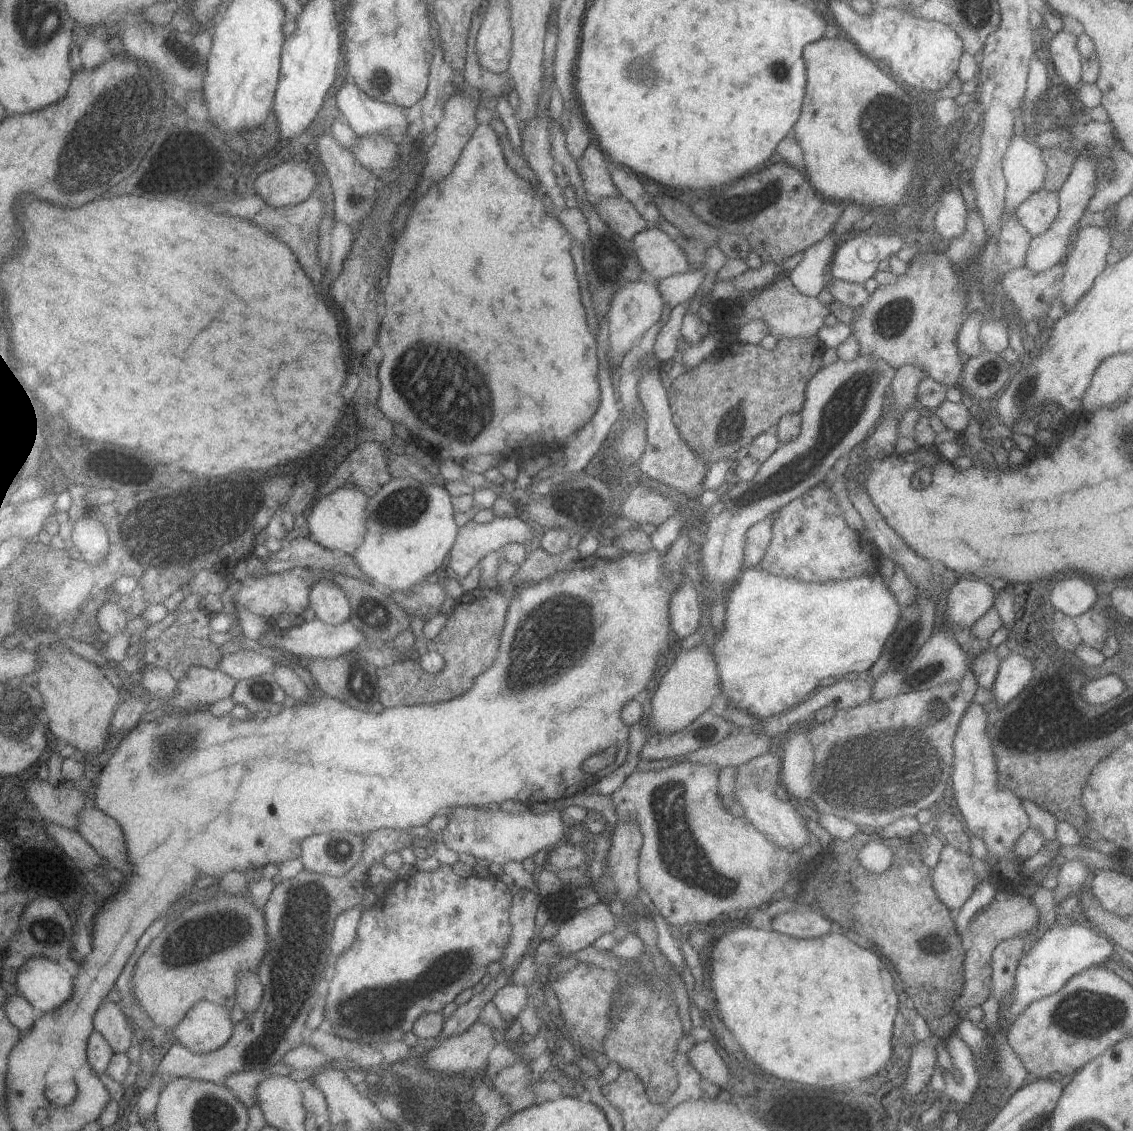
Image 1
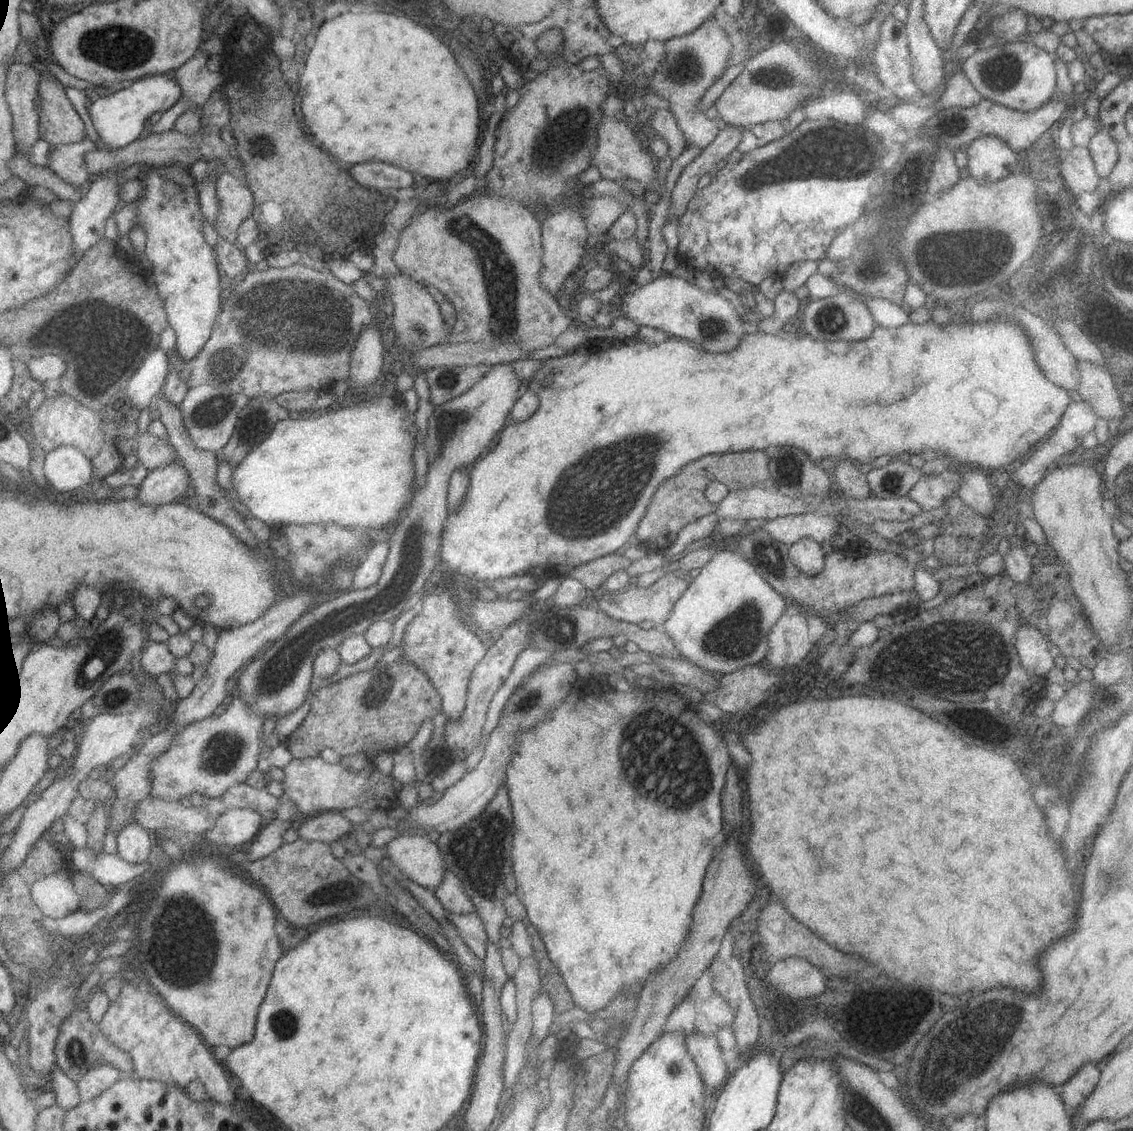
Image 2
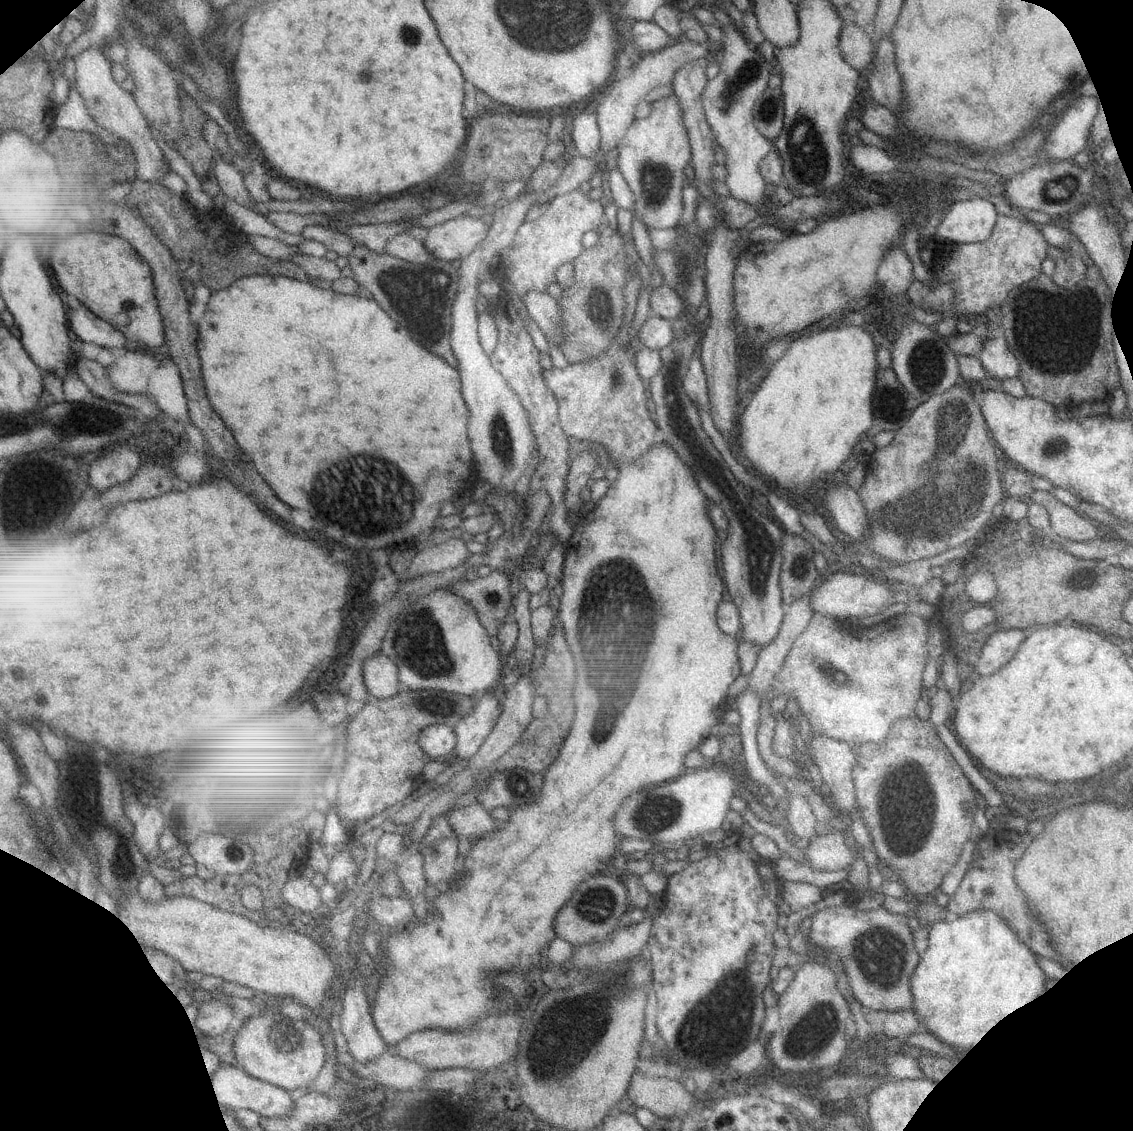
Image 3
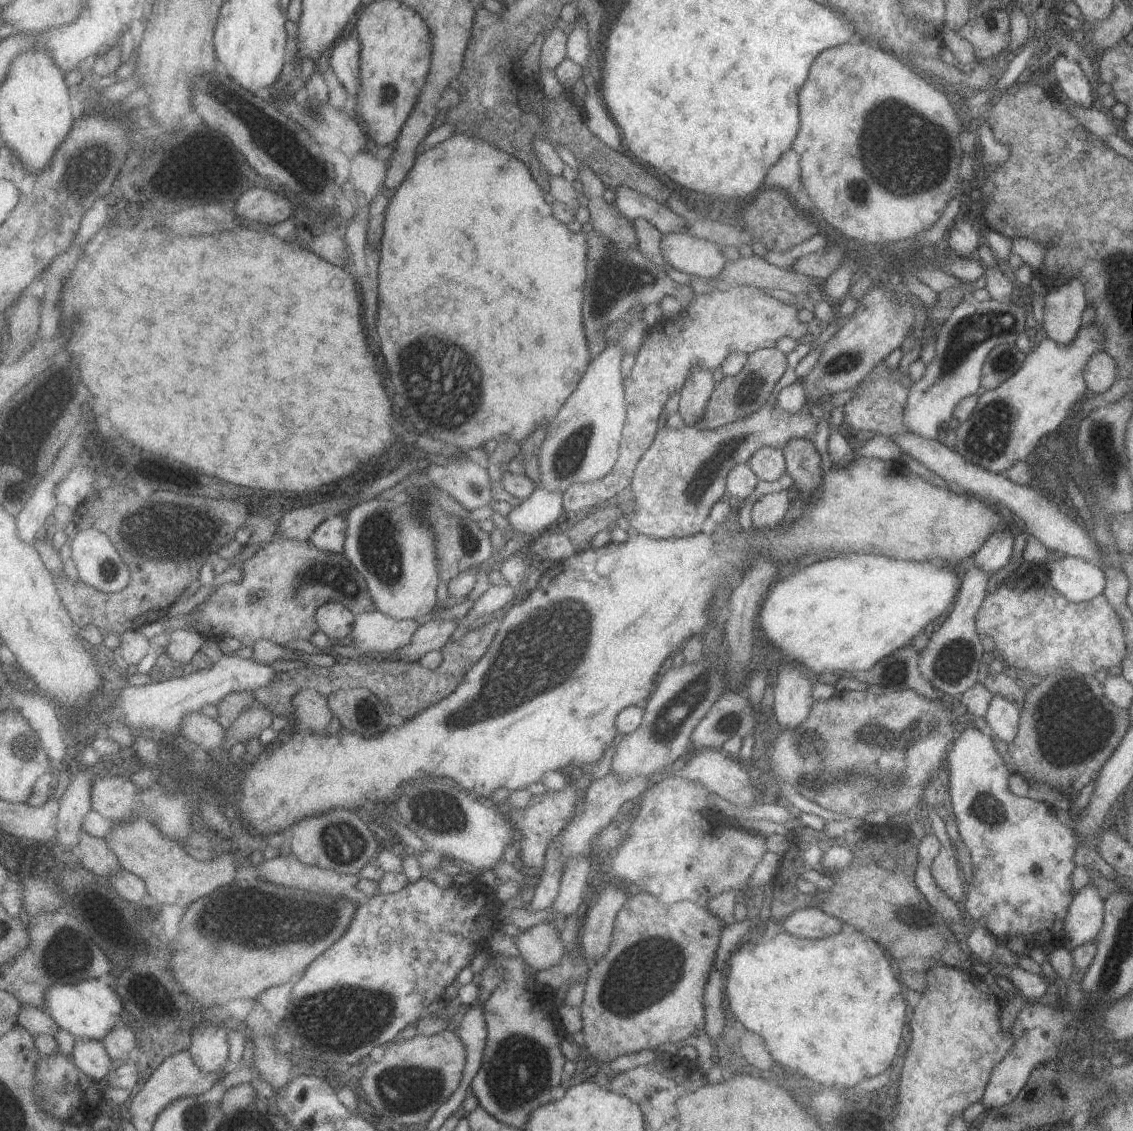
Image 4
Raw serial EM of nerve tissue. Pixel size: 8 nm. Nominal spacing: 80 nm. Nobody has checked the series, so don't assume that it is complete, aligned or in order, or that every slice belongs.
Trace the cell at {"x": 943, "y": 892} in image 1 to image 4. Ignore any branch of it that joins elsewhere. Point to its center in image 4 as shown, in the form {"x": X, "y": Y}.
{"x": 945, "y": 873}

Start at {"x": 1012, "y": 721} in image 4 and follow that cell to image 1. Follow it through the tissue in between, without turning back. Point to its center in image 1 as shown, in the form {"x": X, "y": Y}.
{"x": 1014, "y": 673}

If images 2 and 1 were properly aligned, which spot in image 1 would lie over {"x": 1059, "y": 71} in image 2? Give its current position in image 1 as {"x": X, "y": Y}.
{"x": 152, "y": 1127}

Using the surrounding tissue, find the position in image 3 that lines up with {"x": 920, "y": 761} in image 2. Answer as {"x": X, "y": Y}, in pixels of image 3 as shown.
{"x": 201, "y": 692}

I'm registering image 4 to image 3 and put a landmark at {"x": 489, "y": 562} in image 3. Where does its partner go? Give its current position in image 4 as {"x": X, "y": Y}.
{"x": 489, "y": 518}

